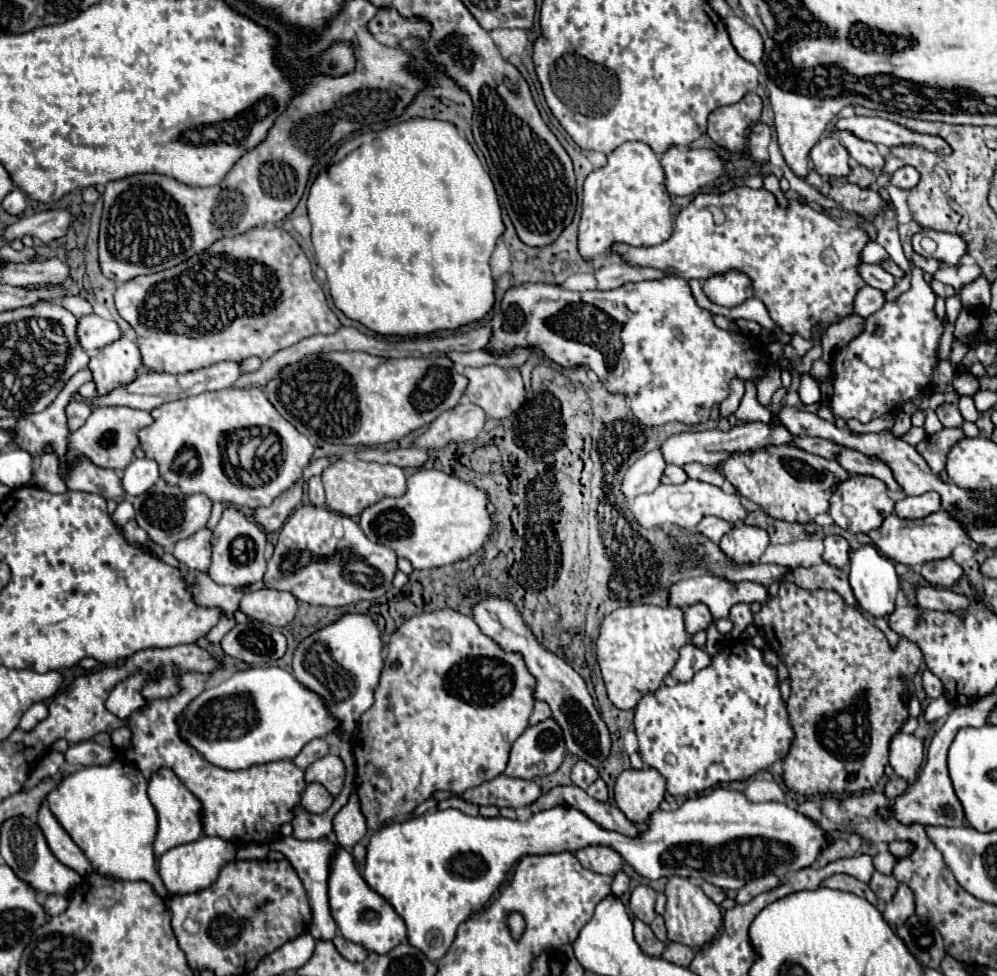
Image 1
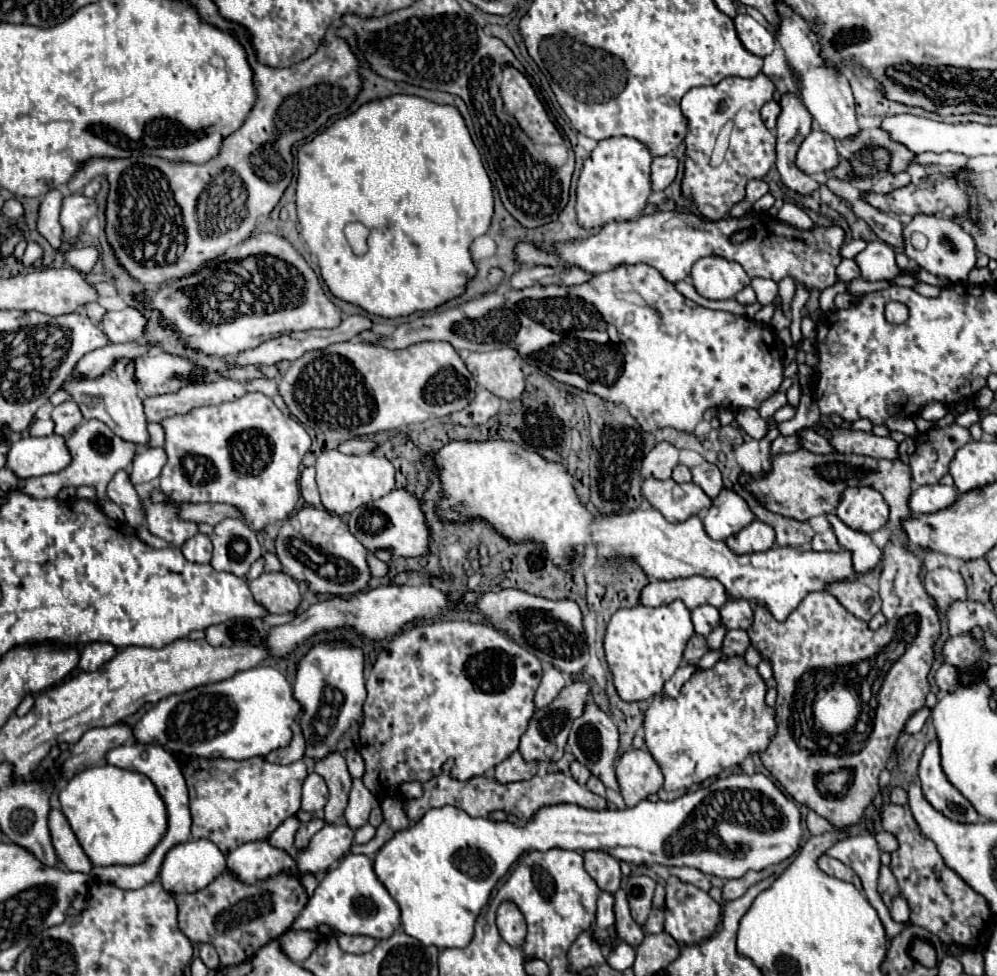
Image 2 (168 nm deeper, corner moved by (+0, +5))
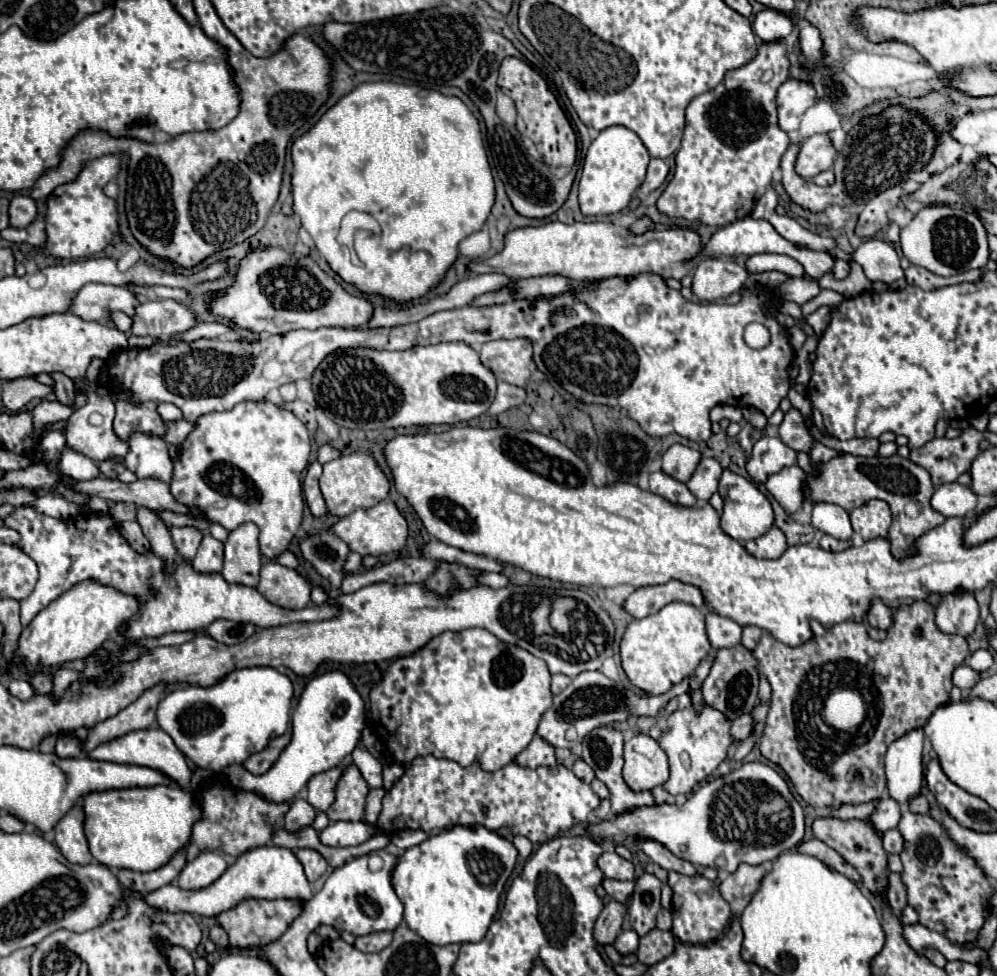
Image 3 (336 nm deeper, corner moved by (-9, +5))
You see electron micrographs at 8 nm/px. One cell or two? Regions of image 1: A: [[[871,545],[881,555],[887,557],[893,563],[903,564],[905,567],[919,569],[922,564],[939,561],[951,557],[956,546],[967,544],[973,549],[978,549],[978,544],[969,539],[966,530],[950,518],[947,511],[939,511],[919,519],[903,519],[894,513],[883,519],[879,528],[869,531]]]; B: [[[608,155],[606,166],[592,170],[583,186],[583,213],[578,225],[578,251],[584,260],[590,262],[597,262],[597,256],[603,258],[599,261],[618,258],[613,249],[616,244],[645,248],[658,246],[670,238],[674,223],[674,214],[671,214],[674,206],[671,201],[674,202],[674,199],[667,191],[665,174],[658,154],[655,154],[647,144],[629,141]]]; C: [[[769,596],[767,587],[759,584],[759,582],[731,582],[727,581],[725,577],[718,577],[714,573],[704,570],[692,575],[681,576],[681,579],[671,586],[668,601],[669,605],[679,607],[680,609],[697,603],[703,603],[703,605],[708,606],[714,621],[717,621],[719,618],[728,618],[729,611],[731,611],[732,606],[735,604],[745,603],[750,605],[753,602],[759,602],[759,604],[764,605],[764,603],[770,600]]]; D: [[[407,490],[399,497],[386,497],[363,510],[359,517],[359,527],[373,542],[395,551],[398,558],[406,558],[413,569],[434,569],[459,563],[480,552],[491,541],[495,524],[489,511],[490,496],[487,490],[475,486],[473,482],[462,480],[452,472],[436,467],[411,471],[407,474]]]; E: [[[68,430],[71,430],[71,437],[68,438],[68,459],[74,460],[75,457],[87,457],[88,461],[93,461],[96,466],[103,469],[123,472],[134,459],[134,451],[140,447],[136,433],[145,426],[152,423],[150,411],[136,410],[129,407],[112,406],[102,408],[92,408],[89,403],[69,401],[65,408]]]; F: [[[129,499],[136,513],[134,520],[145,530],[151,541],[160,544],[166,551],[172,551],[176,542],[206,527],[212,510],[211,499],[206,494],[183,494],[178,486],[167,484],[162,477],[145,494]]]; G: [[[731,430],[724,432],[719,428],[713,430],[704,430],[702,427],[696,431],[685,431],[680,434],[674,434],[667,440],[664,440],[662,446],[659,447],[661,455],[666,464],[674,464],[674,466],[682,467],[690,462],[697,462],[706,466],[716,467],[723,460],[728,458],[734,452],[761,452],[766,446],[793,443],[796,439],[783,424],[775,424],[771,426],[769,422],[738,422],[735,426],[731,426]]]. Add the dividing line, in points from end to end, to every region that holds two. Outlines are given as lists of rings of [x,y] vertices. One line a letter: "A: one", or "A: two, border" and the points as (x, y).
A: one
B: one
C: one
D: one
E: two, border (93, 408), (86, 420), (72, 433)
F: one
G: one

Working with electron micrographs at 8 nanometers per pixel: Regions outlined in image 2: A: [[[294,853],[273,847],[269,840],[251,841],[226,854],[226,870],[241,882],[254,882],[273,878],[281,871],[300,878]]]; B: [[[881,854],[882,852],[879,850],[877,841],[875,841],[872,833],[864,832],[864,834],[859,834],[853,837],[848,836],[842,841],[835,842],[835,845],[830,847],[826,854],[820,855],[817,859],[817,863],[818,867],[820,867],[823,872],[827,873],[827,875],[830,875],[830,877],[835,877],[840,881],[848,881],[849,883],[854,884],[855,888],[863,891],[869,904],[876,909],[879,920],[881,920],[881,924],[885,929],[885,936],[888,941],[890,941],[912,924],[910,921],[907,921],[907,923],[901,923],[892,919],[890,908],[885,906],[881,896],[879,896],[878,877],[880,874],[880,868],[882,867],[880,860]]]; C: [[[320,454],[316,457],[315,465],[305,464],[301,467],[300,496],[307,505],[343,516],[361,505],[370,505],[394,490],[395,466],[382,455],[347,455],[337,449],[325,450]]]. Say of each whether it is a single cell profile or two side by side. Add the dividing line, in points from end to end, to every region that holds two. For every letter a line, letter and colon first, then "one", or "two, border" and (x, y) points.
A: one
B: two, border (826, 854), (838, 858), (846, 864), (857, 875), (863, 890)
C: two, border (314, 465), (315, 481), (322, 507)

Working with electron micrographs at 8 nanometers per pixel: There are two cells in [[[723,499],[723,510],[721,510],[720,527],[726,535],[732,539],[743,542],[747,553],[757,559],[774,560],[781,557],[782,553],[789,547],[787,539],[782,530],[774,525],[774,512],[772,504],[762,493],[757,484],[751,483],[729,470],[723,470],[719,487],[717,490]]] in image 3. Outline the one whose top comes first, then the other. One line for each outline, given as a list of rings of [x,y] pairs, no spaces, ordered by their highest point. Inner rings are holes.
[[[723,470],[717,493],[723,499],[720,527],[732,539],[739,542],[754,540],[768,532],[768,529],[774,524],[772,504],[758,489],[757,484],[751,483],[749,479],[736,475],[732,471]]]
[[[774,524],[761,537],[743,542],[743,546],[747,553],[753,555],[754,558],[765,560],[781,557],[782,553],[789,547],[784,533]]]

